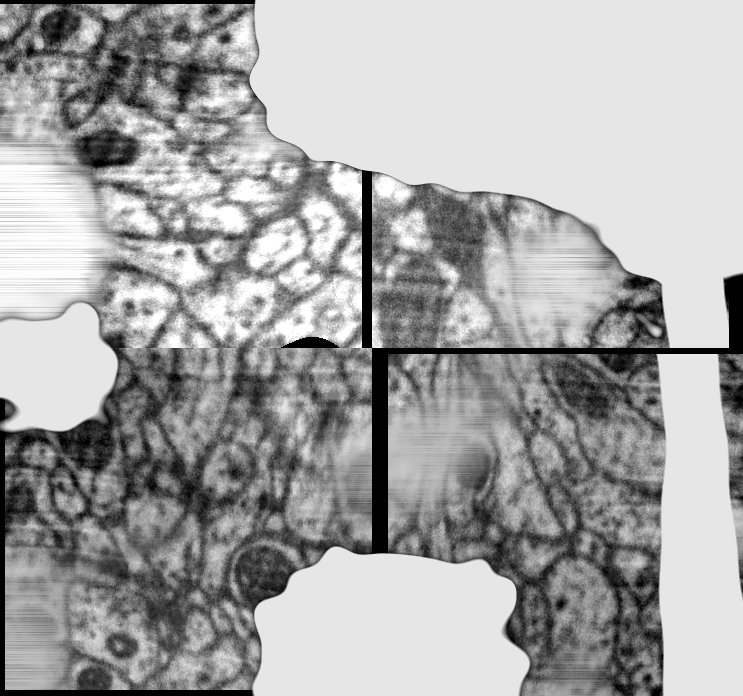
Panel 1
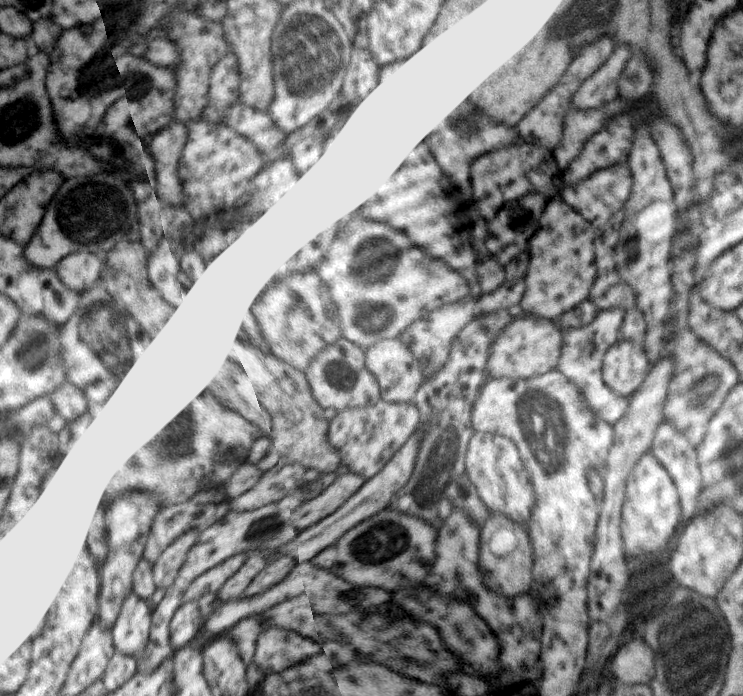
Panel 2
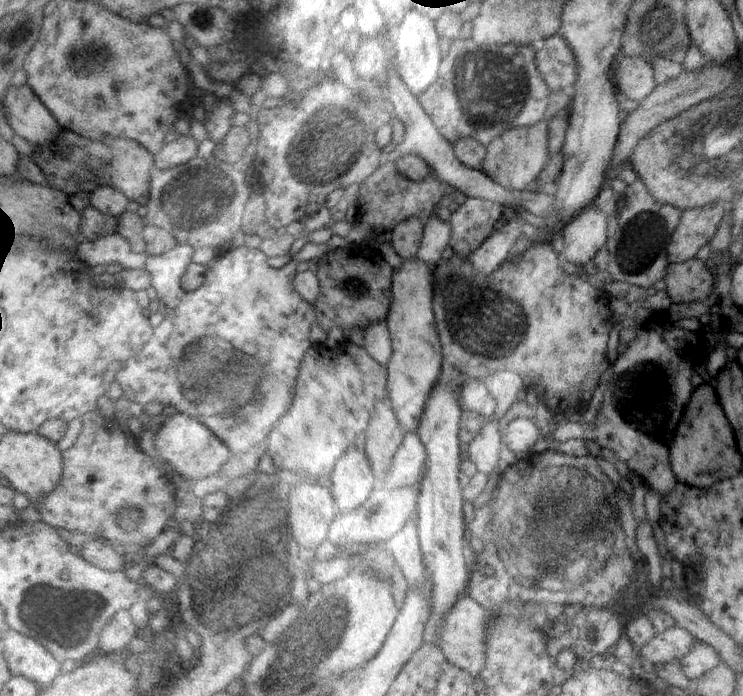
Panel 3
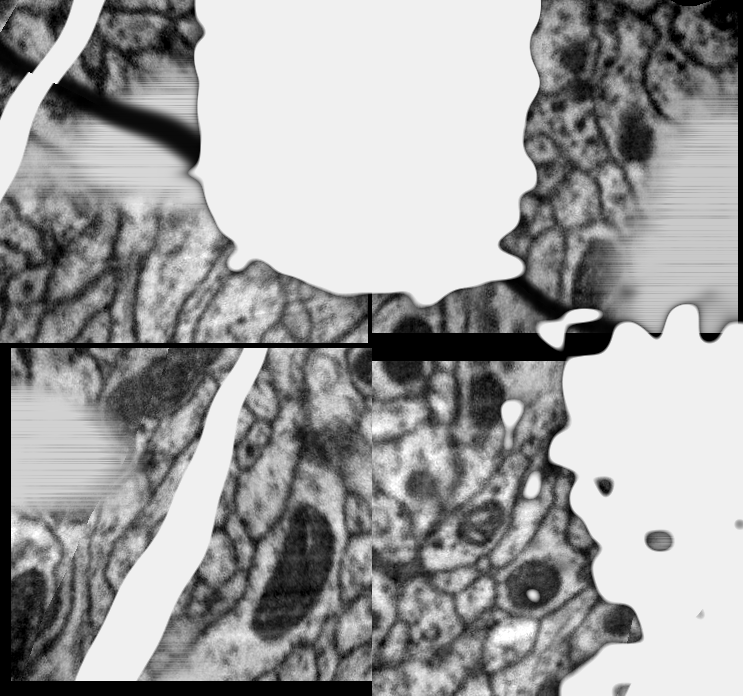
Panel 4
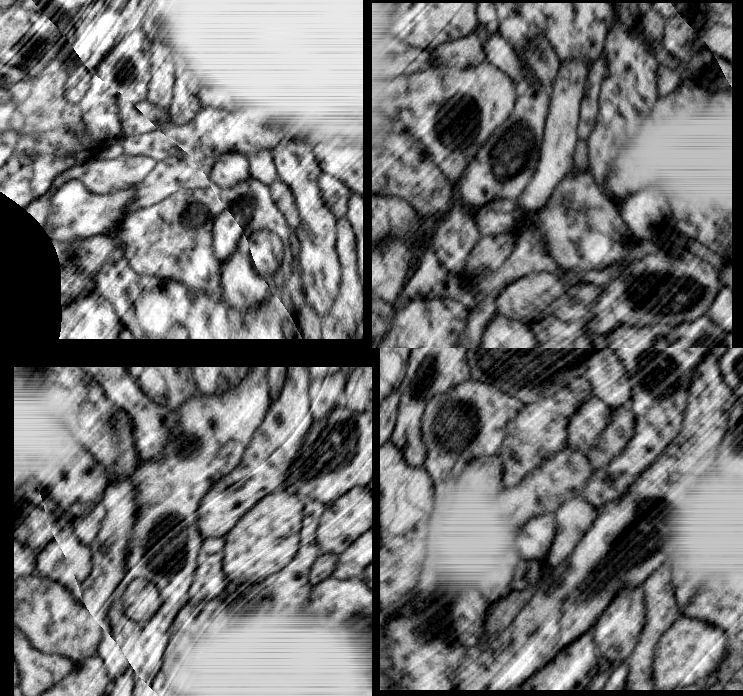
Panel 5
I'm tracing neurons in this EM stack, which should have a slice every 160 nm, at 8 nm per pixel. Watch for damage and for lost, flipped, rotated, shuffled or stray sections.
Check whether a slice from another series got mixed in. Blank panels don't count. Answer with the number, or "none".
3

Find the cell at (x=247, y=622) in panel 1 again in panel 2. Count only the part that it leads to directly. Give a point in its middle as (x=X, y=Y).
(x=82, y=270)

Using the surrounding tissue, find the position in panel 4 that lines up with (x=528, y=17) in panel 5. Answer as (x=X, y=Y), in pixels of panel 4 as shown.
(x=507, y=374)

